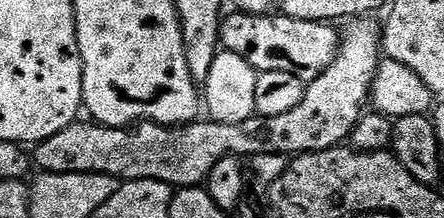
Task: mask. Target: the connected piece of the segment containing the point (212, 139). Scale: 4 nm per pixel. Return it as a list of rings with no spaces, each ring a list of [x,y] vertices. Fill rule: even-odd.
[[[361,17],[359,19],[353,19],[347,24],[348,28],[343,28],[340,37],[340,48],[336,50],[336,56],[334,61],[330,61],[330,65],[326,70],[314,80],[311,80],[304,88],[304,96],[302,101],[294,109],[290,109],[290,113],[282,113],[278,117],[270,117],[269,119],[262,119],[259,117],[253,117],[242,121],[238,125],[226,125],[225,123],[214,123],[211,121],[197,121],[187,125],[181,125],[179,127],[164,127],[160,123],[154,123],[151,121],[141,121],[131,129],[128,127],[104,127],[101,123],[95,121],[77,121],[70,124],[66,129],[62,129],[58,133],[54,133],[54,137],[49,139],[43,139],[41,143],[35,144],[34,147],[34,163],[41,168],[41,172],[50,175],[65,175],[66,173],[86,173],[87,175],[111,175],[113,179],[117,181],[127,181],[129,179],[153,179],[154,181],[162,181],[163,183],[169,183],[174,189],[186,188],[186,187],[199,187],[205,182],[208,174],[214,165],[218,164],[218,161],[222,161],[223,158],[230,158],[232,156],[237,157],[251,157],[253,155],[261,155],[262,153],[278,153],[285,157],[295,157],[297,155],[305,155],[306,153],[314,153],[315,151],[325,151],[331,147],[341,146],[351,136],[352,131],[358,125],[359,121],[366,114],[366,108],[370,103],[370,96],[372,94],[372,82],[376,76],[376,70],[380,64],[382,58],[382,27],[377,20],[372,17]]]

